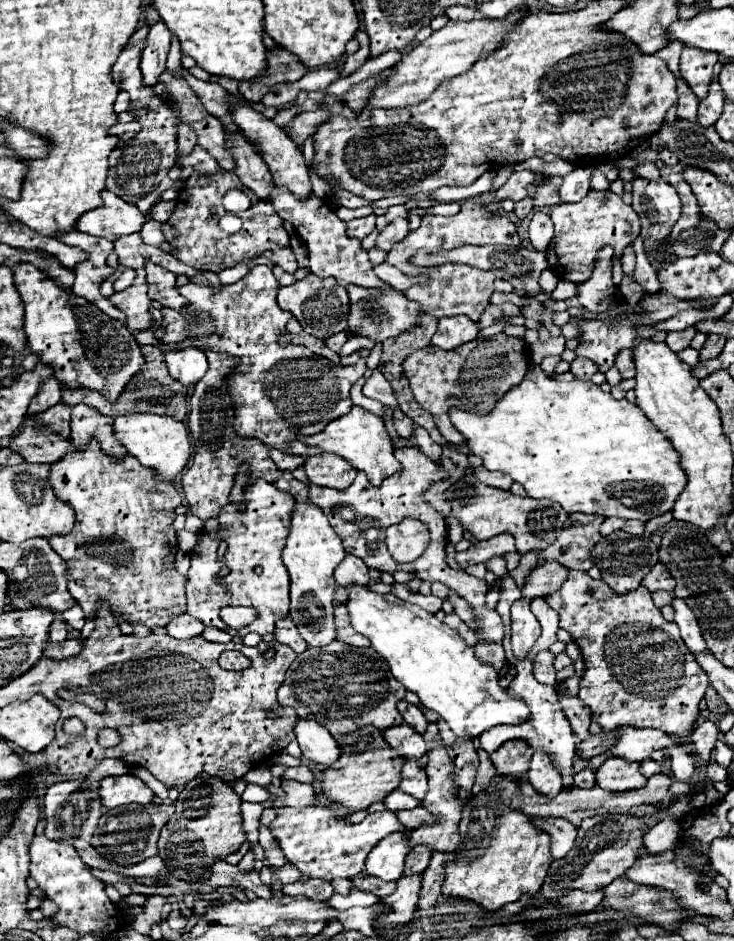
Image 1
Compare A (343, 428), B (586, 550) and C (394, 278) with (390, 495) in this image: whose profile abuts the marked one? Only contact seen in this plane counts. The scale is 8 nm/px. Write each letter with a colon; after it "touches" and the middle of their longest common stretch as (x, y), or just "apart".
A: touches (385, 477)
B: apart
C: apart

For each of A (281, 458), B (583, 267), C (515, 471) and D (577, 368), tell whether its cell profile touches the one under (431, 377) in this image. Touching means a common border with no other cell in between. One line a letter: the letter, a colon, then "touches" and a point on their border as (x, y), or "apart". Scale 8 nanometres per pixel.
A: apart
B: apart
C: touches (495, 403)
D: apart

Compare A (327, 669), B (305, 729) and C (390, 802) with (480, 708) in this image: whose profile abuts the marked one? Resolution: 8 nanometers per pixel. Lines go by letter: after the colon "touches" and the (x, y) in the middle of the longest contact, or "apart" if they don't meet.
A: touches (389, 668)
B: apart
C: apart

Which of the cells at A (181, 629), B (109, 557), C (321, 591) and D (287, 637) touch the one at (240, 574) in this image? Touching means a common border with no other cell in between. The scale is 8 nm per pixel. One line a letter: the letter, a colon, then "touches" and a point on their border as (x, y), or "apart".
A: touches (196, 618)
B: touches (185, 594)
C: touches (283, 561)
D: touches (276, 621)

